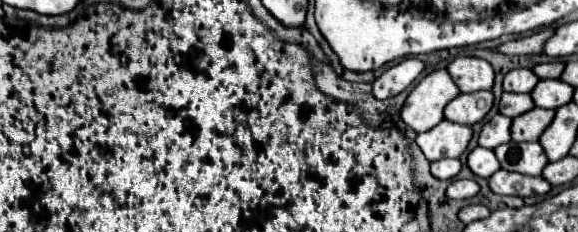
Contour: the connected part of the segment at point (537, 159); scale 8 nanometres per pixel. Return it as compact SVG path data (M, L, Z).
M507 142L503 146L497 146L495 154L503 170L529 176L541 176L543 168L549 162L539 142Z

